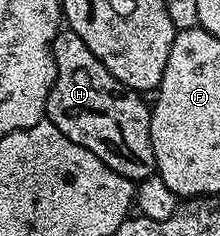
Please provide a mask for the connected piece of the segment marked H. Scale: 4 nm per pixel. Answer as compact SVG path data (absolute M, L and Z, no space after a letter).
M67 28L61 29L56 38L52 41L52 55L56 61L56 79L52 85L52 91L48 97L48 109L46 111L47 121L53 122L58 132L65 134L74 144L82 144L102 164L106 164L114 172L133 180L143 180L153 177L156 174L156 161L154 160L154 148L150 144L150 116L152 111L149 103L143 102L143 97L138 96L137 91L124 86L114 75L111 74L82 44L82 36Z

